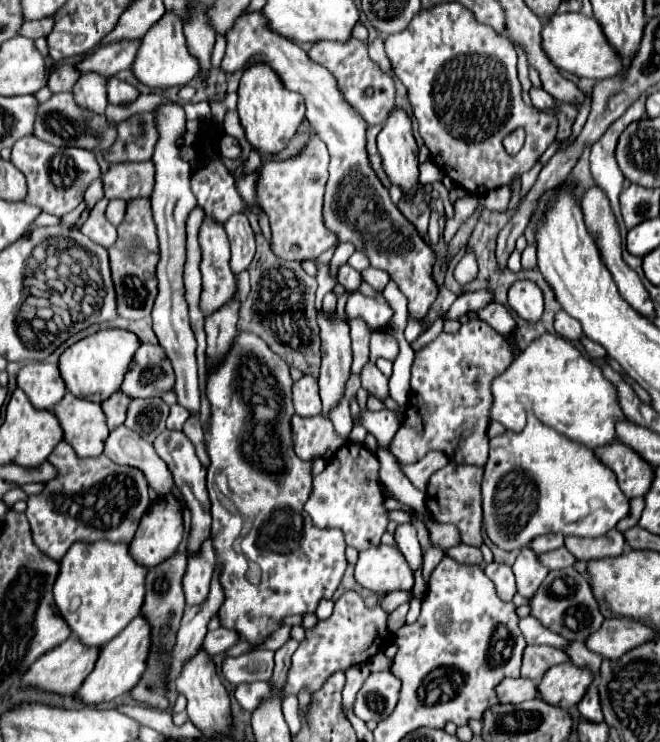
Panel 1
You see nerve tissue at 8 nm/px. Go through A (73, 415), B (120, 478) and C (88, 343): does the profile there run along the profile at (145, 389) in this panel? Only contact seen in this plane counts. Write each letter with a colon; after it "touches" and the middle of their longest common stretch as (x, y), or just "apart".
A: apart
B: apart
C: touches (127, 367)

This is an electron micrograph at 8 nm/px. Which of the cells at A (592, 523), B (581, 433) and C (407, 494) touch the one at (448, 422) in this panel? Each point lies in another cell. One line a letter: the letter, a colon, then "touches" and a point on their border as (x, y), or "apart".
A: touches (487, 453)
B: touches (492, 379)
C: touches (394, 456)

